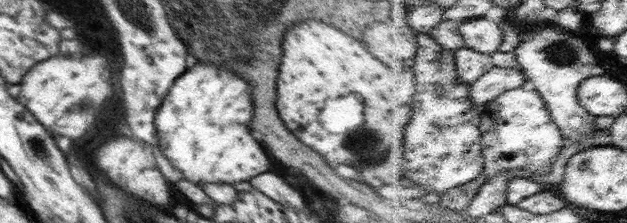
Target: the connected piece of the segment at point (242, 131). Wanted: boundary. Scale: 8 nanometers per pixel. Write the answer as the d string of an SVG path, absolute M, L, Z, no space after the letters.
M196 64L194 68L184 72L178 78L178 82L174 82L162 106L158 108L158 114L154 115L154 126L157 130L160 152L172 162L172 166L182 174L184 180L190 180L194 184L208 184L208 182L234 184L234 182L248 182L268 171L270 158L266 150L260 146L260 142L254 140L248 130L254 110L250 94L252 94L251 86L245 78L242 80L240 76L224 68L206 64Z

